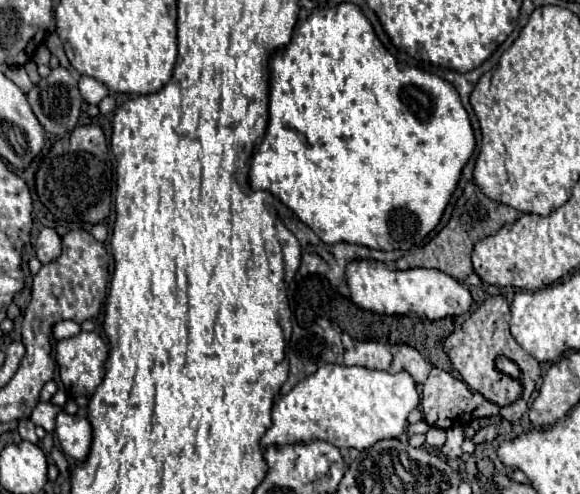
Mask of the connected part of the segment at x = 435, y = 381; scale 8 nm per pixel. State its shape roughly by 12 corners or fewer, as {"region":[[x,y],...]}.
{"region":[[437,367],[423,383],[423,417],[449,429],[501,407]]}

